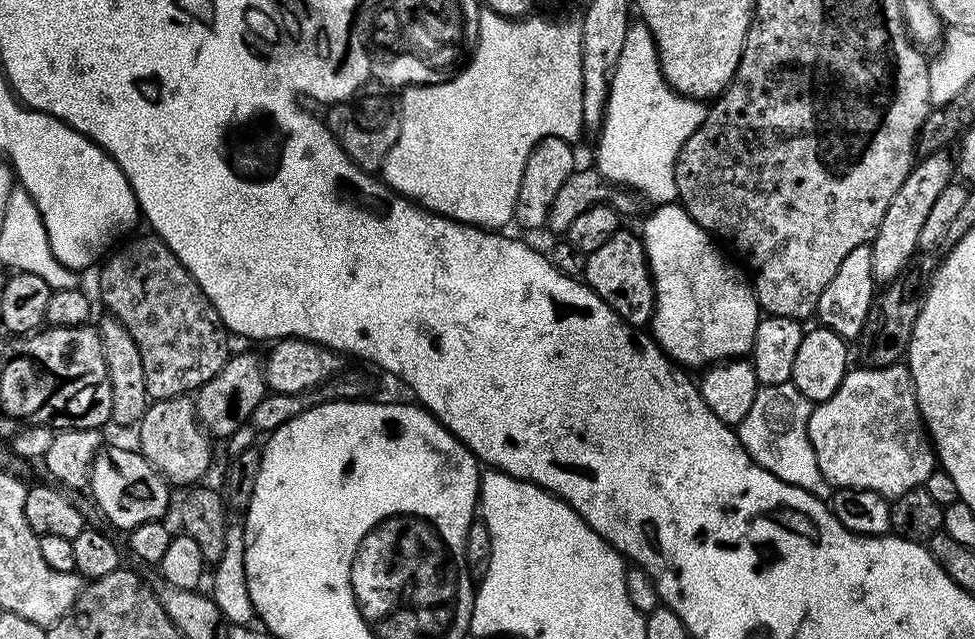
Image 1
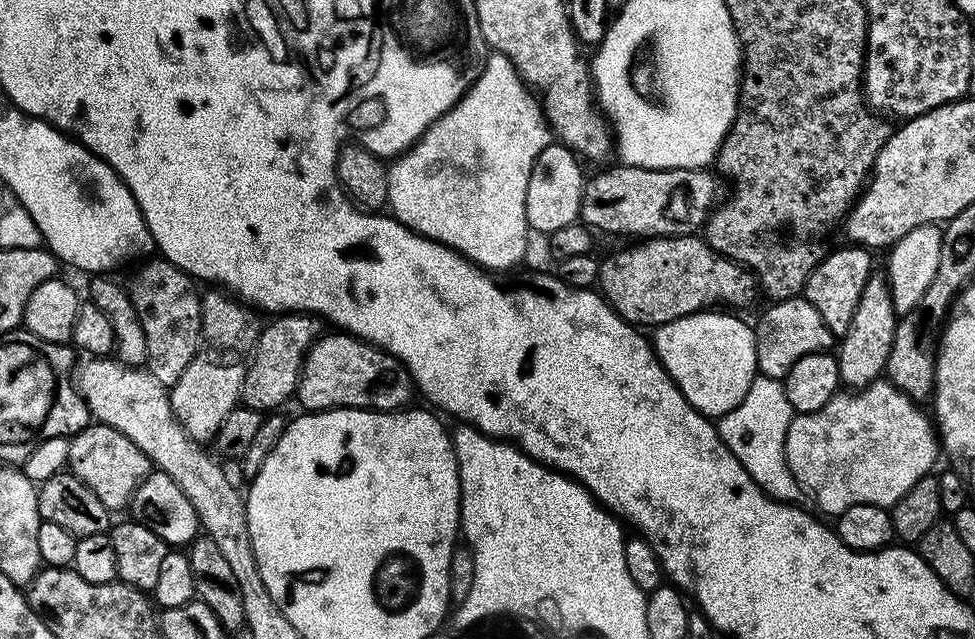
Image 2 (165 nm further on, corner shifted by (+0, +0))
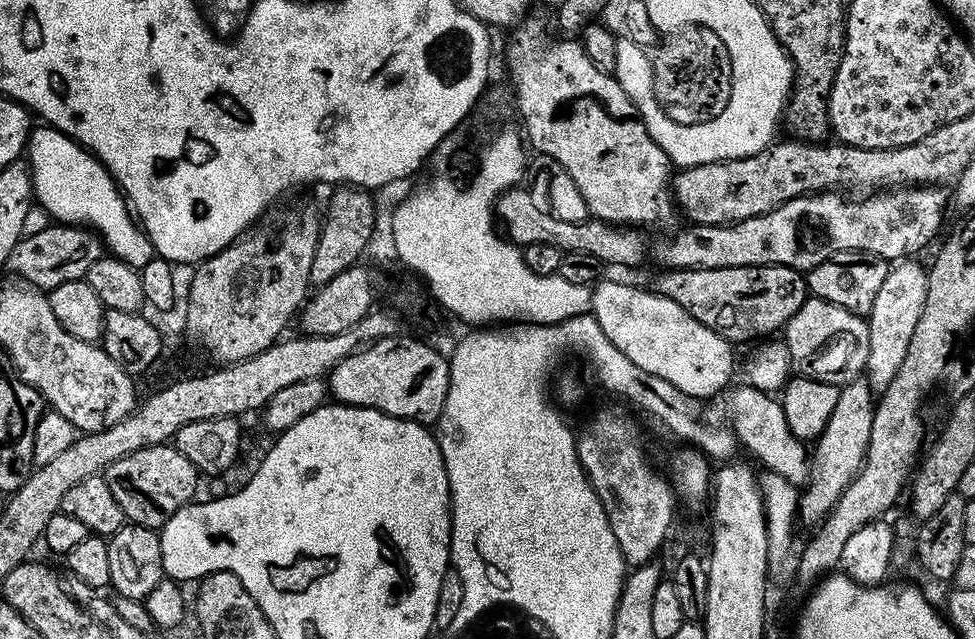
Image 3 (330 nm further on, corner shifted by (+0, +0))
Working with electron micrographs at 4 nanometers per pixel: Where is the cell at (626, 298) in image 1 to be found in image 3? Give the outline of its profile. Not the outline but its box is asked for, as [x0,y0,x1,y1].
[654,264,806,345]

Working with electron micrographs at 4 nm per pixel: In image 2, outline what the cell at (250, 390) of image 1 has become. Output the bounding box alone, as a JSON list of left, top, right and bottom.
[242,312,318,410]

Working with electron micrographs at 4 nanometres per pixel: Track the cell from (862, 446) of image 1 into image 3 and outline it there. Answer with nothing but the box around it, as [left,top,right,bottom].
[727,386,810,486]

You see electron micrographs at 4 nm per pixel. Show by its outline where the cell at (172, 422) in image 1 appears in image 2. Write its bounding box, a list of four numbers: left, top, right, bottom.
[170,290,262,441]

